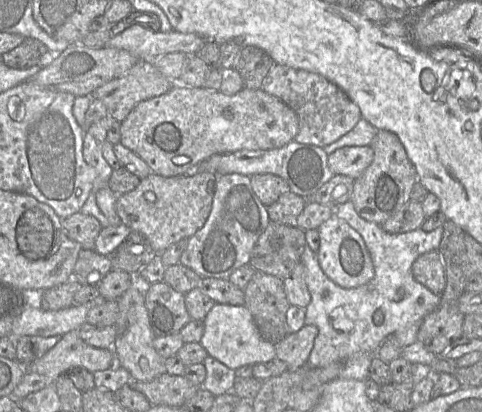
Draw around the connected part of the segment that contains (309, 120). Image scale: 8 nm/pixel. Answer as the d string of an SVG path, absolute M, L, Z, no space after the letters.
M275 63L264 79L262 89L280 98L296 112L299 121L299 131L293 141L298 143L312 144L323 148L350 132L362 118L359 107L343 90L320 74L311 71Z

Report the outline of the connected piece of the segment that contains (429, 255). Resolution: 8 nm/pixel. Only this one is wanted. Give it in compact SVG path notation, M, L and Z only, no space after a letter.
M438 250L421 254L411 266L413 278L431 292L441 295L445 285L444 262Z

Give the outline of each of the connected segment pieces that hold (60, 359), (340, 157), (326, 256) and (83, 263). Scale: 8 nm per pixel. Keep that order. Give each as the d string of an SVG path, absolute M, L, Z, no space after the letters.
M71 331L61 336L50 350L30 364L26 372L44 376L48 385L53 385L58 376L69 368L85 368L94 373L114 365L112 349L92 347L81 340L75 331Z
M368 146L342 147L328 155L328 166L333 175L345 175L358 178L371 164L373 149Z
M335 213L317 229L320 238L317 252L323 273L342 288L356 288L374 277L374 267L367 247L358 232Z
M81 250L74 266L72 280L77 285L97 287L111 269L107 256L95 250Z

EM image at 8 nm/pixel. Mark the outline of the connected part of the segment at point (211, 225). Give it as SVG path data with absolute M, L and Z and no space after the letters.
M219 175L209 217L203 227L188 239L179 264L190 268L201 278L228 280L236 269L249 264L251 252L269 223L267 207L255 195L249 176Z

